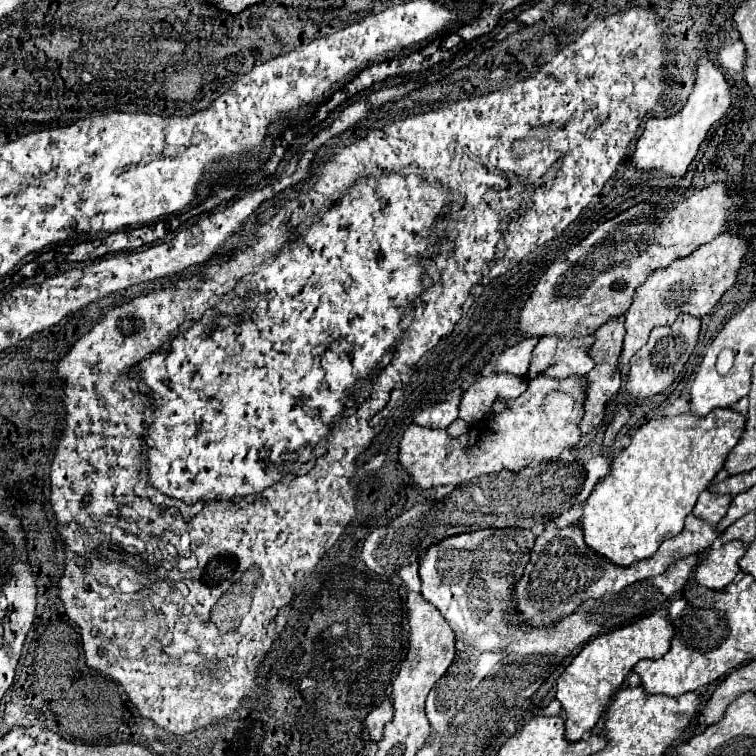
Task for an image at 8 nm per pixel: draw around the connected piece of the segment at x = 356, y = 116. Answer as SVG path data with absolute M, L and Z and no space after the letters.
M359 100L344 108L340 115L330 125L330 129L350 129L354 124L366 118L368 114L367 101Z

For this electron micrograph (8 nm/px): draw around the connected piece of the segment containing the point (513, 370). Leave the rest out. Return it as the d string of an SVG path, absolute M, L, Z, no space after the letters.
M530 338L530 340L524 340L520 344L504 350L494 362L494 372L510 372L510 374L524 378L530 368L532 350L536 344L538 344L538 338Z

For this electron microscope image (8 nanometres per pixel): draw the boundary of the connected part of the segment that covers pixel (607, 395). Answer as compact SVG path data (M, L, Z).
M622 318L618 320L608 320L602 328L596 330L596 342L590 350L590 356L594 358L596 366L586 374L588 378L588 388L586 388L586 404L584 404L584 418L582 418L582 424L580 424L580 430L586 434L586 432L592 432L594 428L600 426L604 414L606 414L606 406L614 400L614 396L618 394L620 390L620 370L618 370L618 356L620 356L620 350L622 350L622 340L624 340L624 324L622 324Z

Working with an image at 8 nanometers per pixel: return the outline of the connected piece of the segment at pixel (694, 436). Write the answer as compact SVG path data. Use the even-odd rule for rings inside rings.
M726 408L714 410L706 418L682 414L680 418L666 416L648 420L644 426L640 426L632 436L630 446L622 450L624 454L618 454L612 460L610 472L594 486L590 498L584 504L584 512L580 516L578 526L584 532L586 546L594 554L622 568L630 566L632 562L650 558L666 538L676 536L684 528L684 518L692 512L700 492L710 486L710 480L722 470L728 452L738 444L744 432L744 422L746 418L742 414Z

